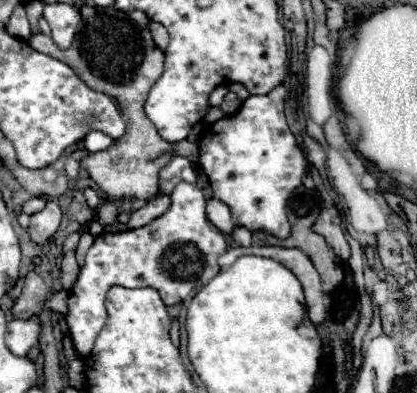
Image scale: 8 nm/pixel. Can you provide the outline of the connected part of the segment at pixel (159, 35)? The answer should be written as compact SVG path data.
M151 21L151 23L149 23L149 31L151 31L157 47L159 47L161 51L165 51L165 49L167 49L167 43L169 43L169 33L167 33L167 29L165 29L163 25Z

